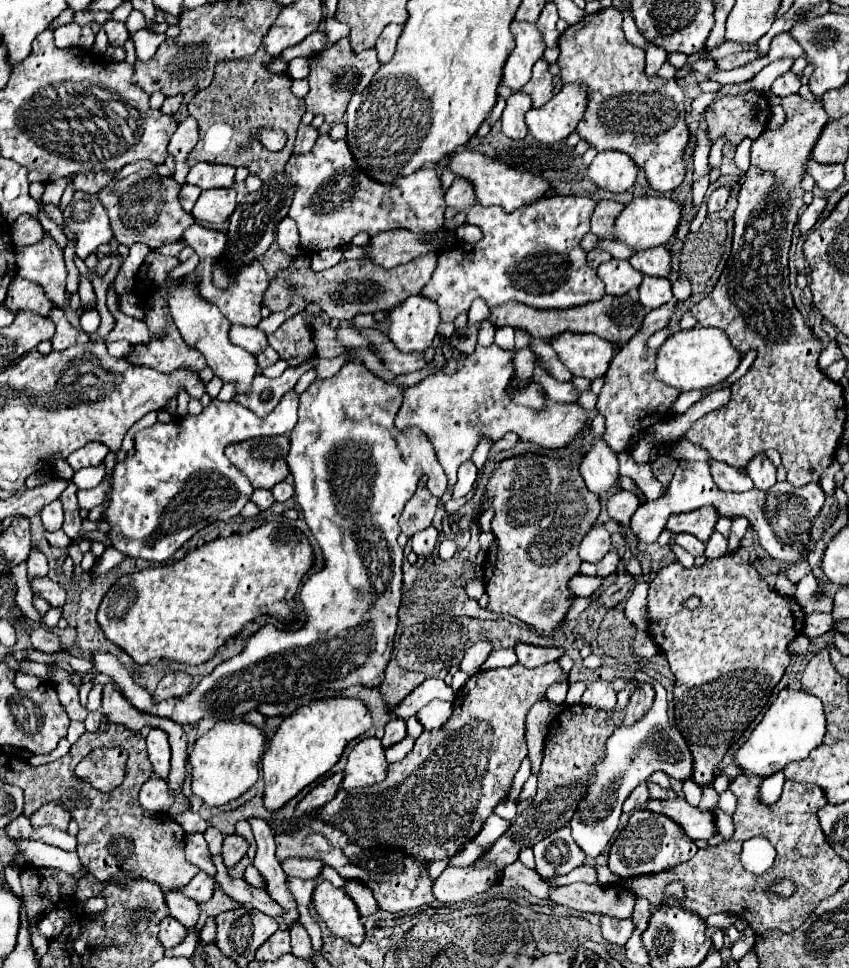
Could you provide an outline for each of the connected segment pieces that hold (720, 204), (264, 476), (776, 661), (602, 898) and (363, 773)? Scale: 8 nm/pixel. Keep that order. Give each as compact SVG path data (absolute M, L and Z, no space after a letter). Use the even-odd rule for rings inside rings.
M721 186L721 188L713 190L711 196L709 196L709 200L707 200L709 212L711 212L711 214L713 214L713 212L721 212L721 210L725 208L729 196L731 196L731 186Z
M289 436L253 438L231 444L225 450L231 464L235 464L251 482L253 488L271 490L289 476L285 456L289 454Z
M745 548L715 560L707 560L703 566L693 566L689 570L679 562L665 566L649 584L647 612L647 632L661 654L667 658L675 676L675 724L683 738L689 742L695 758L693 782L701 788L711 786L725 752L759 716L783 672L787 670L791 662L787 646L801 634L805 626L805 612L795 598L781 596L761 580L759 572L749 564L749 552ZM691 596L699 598L699 606L689 612L683 606L683 600Z
M583 882L553 888L549 892L549 900L579 912L605 914L613 918L631 918L635 906L635 896L625 888L615 886L601 888L597 884Z
M365 738L349 752L345 778L341 786L345 790L357 786L371 786L375 782L385 780L385 776L387 776L387 760L381 740Z

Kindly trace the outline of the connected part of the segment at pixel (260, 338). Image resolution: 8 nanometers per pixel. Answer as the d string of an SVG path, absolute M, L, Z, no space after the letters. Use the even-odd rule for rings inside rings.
M231 324L229 340L233 340L233 344L245 348L251 354L255 354L255 352L259 352L259 350L263 350L267 346L267 336L259 328L237 326L237 324Z

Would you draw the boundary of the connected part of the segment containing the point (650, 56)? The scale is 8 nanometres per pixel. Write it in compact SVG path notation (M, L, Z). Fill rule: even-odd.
M647 44L645 46L645 54L647 54L647 74L655 76L655 72L661 68L661 64L667 58L667 52L657 48L657 46L653 46L653 44Z

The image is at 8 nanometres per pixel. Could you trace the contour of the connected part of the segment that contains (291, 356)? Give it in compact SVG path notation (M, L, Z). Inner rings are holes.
M303 314L289 318L269 336L269 346L289 366L299 366L315 358L315 344Z

